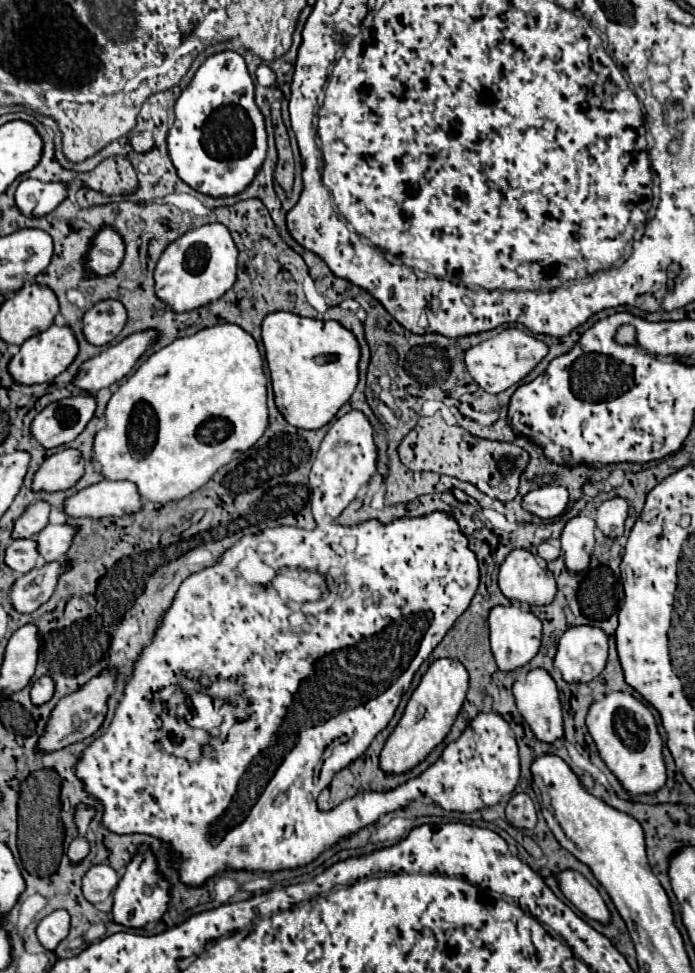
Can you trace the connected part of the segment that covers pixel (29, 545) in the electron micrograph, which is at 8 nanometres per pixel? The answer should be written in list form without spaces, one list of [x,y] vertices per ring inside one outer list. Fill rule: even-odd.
[[[13,540],[5,552],[5,564],[15,574],[25,574],[33,570],[37,558],[37,544],[33,540]]]

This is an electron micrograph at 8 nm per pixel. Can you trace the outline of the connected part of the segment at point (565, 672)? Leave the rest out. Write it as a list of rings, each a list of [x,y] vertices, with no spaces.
[[[595,626],[569,628],[559,644],[555,668],[565,682],[591,682],[607,662],[607,636]]]

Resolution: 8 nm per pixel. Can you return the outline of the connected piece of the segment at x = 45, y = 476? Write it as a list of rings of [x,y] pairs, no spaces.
[[[65,448],[51,454],[33,476],[33,492],[59,492],[77,484],[83,476],[81,452]]]

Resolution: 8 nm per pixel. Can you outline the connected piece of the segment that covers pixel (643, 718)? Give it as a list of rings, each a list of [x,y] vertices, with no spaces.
[[[611,692],[601,702],[595,702],[589,708],[587,728],[597,744],[603,762],[631,796],[653,794],[665,786],[667,774],[661,754],[663,740],[657,732],[653,714],[643,702],[627,692]]]

